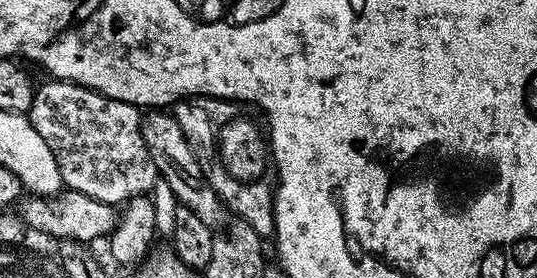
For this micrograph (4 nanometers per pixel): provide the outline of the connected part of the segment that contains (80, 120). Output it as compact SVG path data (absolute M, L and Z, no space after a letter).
M46 80L35 89L28 115L55 153L60 176L69 189L112 207L151 193L159 174L141 135L139 107L106 98L75 82Z

